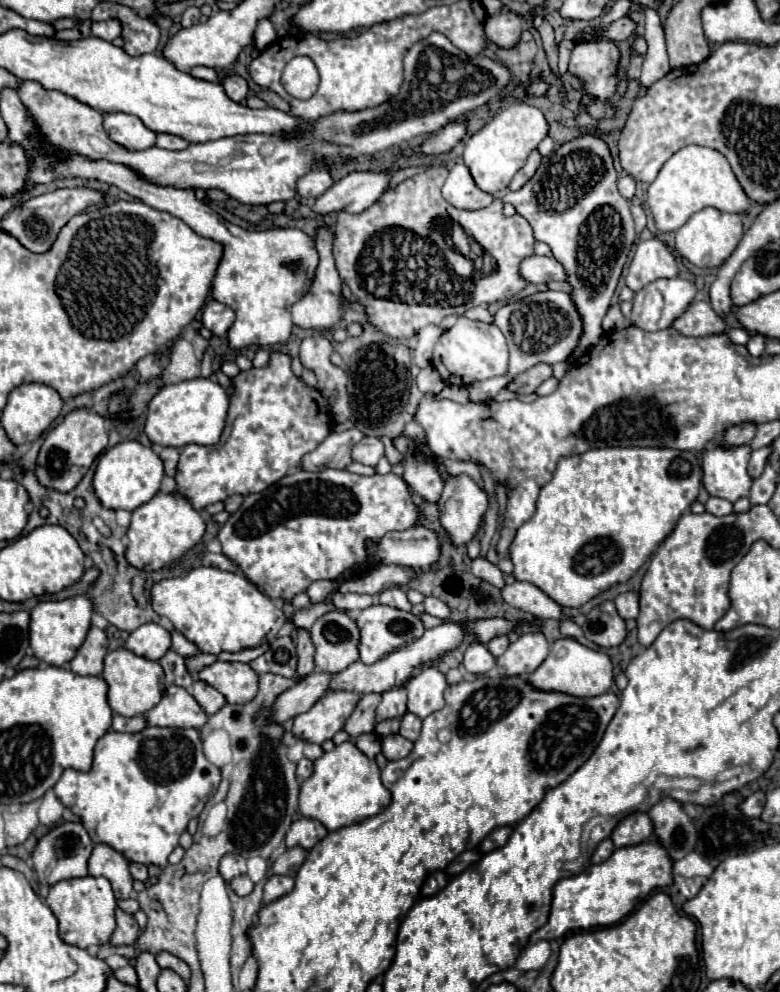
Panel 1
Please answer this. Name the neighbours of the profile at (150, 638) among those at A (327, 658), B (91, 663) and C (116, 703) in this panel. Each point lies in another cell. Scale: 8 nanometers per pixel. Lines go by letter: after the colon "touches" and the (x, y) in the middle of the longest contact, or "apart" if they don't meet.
A: apart
B: apart
C: touches (140, 655)

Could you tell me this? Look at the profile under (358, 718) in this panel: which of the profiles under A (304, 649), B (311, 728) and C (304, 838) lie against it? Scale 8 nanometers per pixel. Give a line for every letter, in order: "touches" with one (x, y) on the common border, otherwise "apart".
A: apart
B: touches (352, 711)
C: apart

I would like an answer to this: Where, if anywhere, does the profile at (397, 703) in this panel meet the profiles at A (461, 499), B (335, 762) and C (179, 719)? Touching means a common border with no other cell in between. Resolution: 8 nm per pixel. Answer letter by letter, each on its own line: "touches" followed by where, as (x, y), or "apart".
A: apart
B: apart
C: apart

